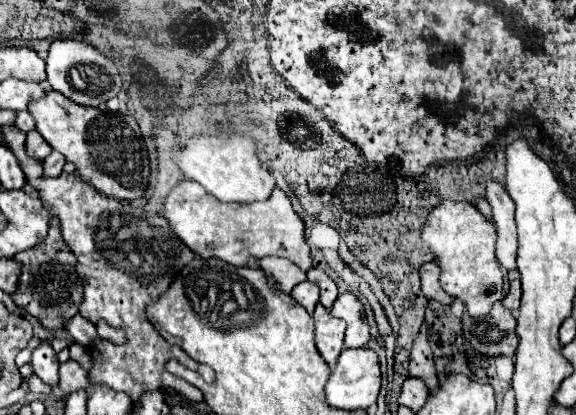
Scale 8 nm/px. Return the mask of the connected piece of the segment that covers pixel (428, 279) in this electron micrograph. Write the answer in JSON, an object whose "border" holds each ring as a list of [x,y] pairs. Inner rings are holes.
{"border":[[[427,262],[421,266],[421,288],[423,294],[427,298],[433,298],[441,304],[451,304],[453,296],[449,296],[447,292],[443,292],[441,284],[439,284],[439,276],[441,276],[441,268],[437,268],[435,262]]]}

